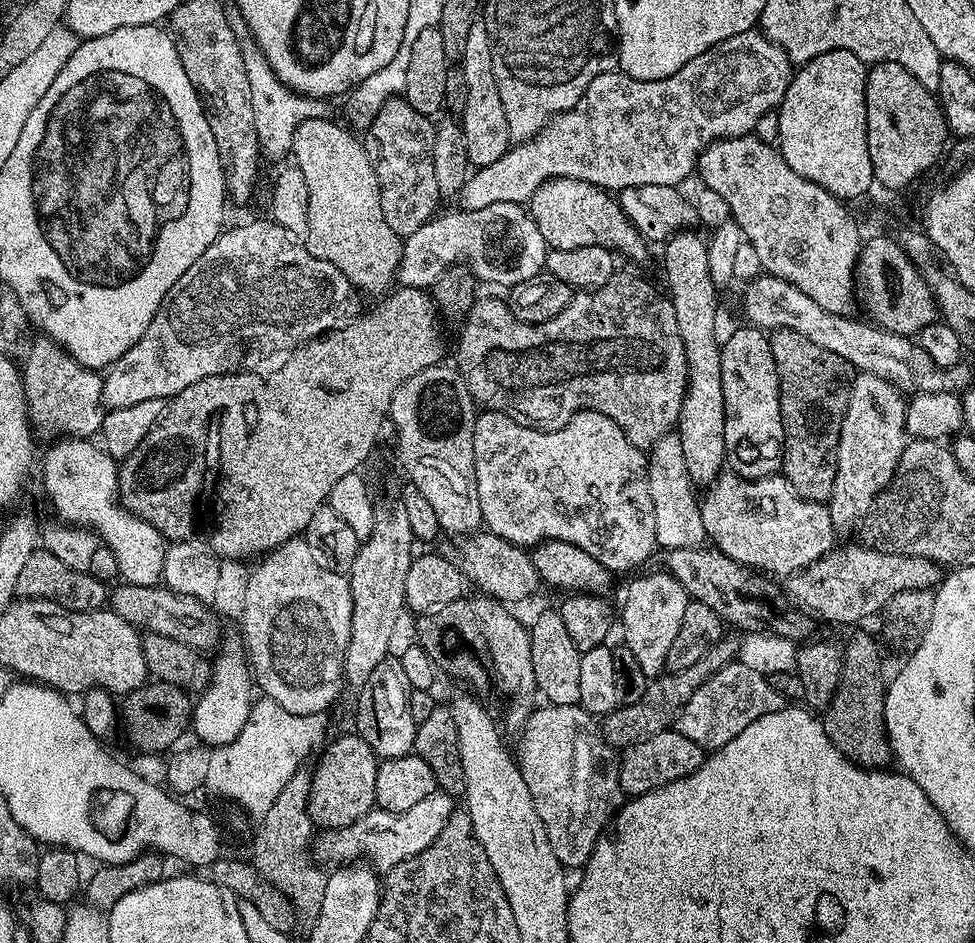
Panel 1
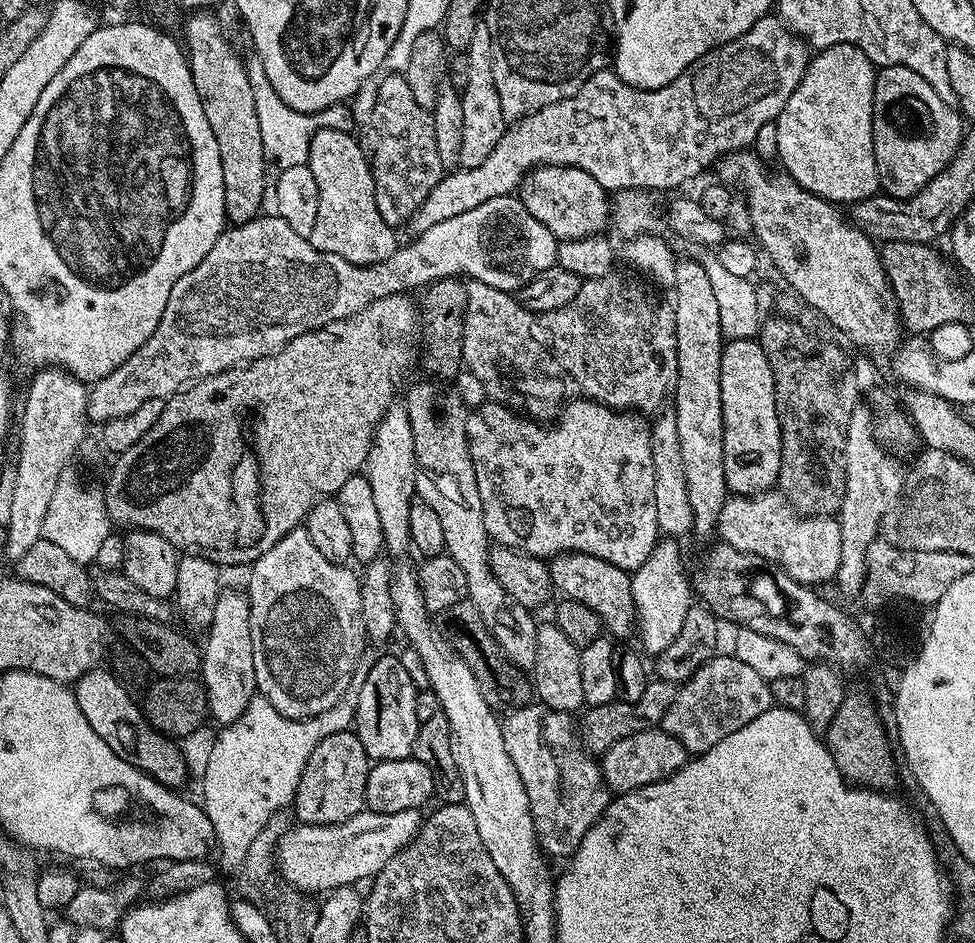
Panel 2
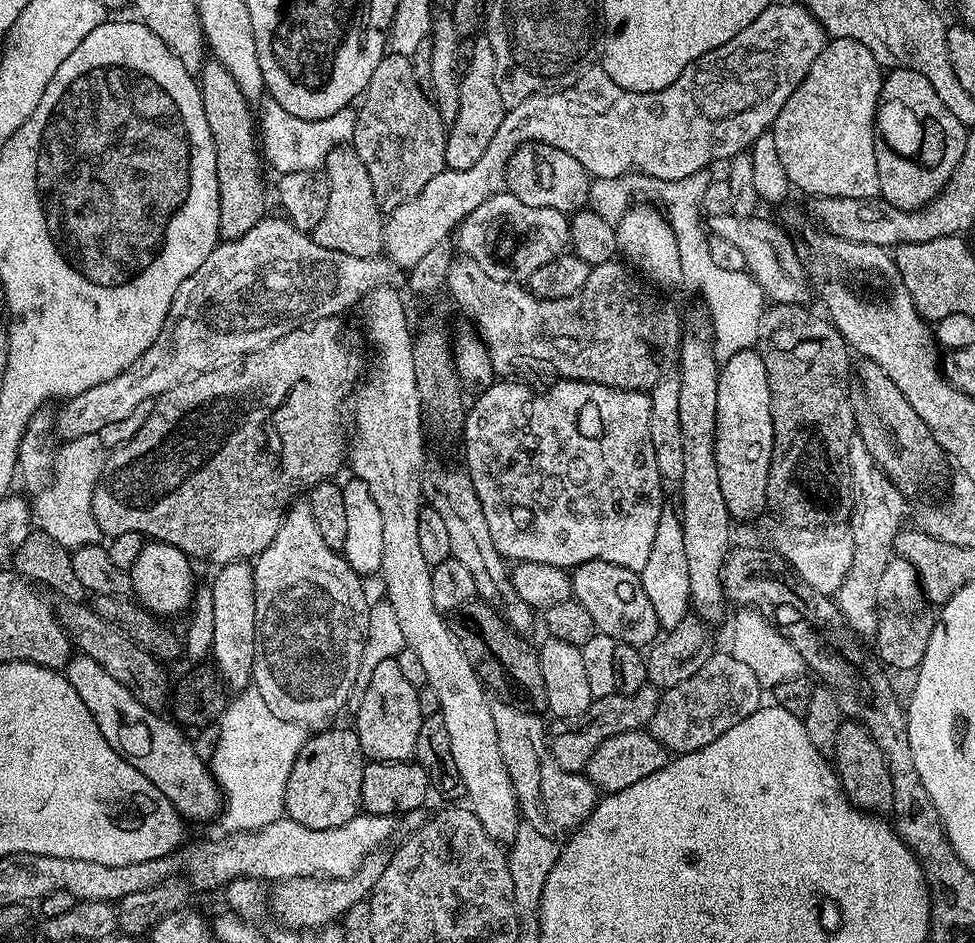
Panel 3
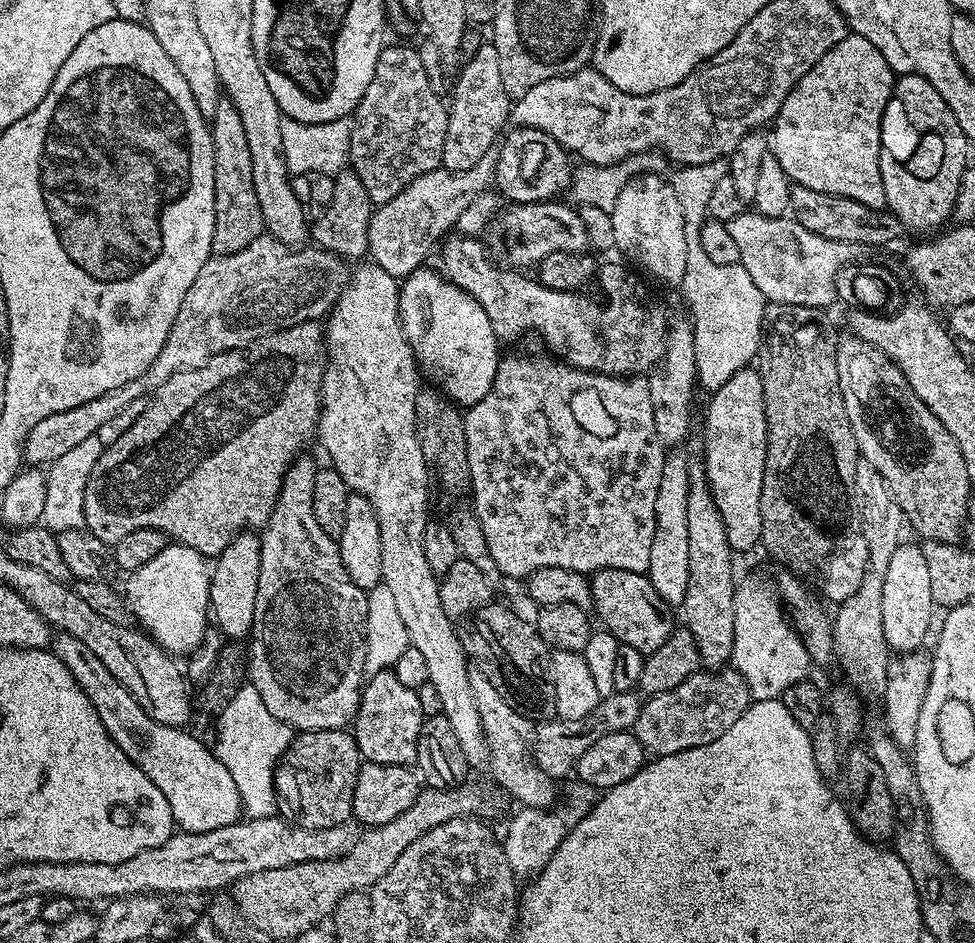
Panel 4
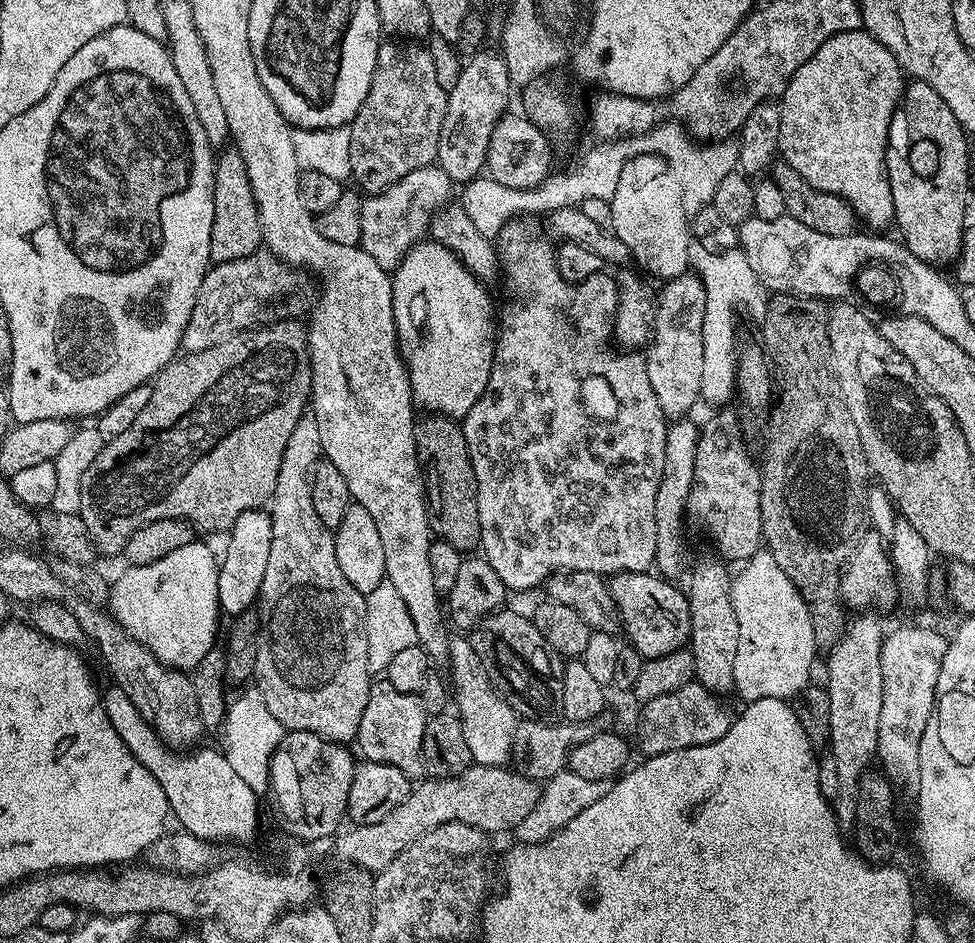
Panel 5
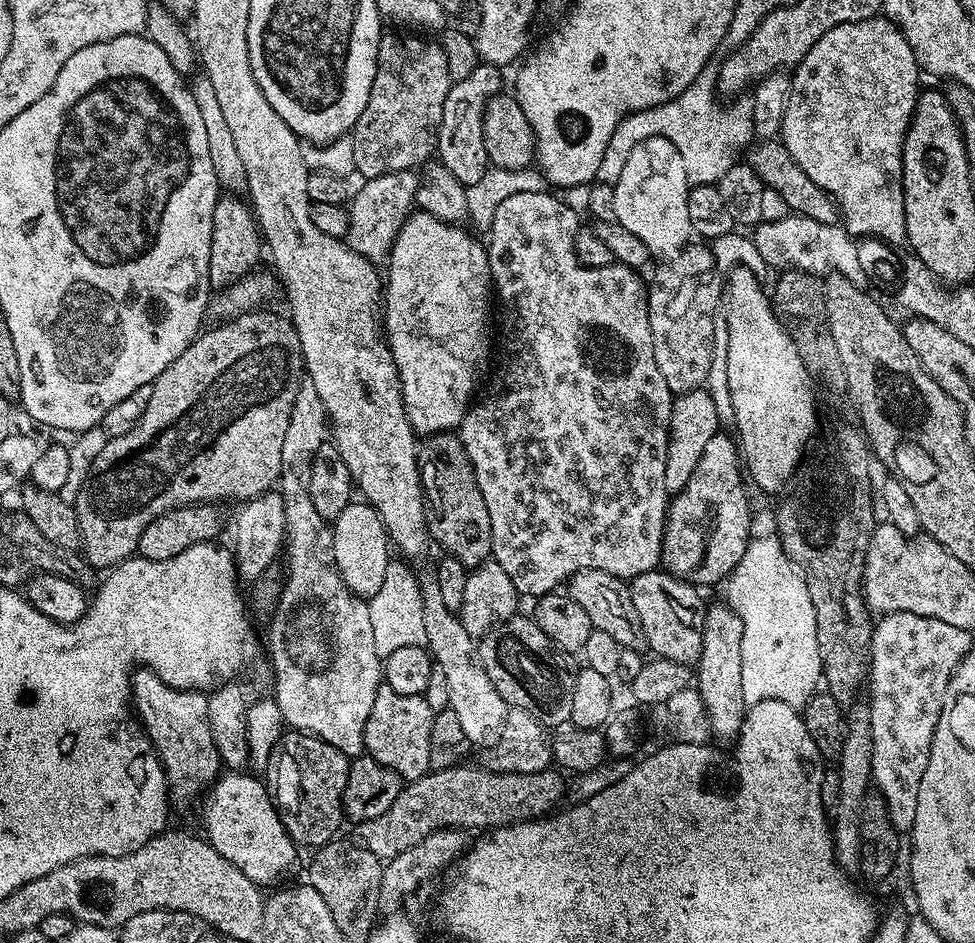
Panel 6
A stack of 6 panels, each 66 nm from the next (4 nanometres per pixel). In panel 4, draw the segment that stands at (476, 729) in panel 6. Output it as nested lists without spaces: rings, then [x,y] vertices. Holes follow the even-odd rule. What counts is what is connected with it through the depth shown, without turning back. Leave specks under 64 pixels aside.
[[[475,666],[469,667],[470,690],[474,690],[474,702],[478,705],[478,718],[482,722],[482,734],[488,747],[487,763],[492,763],[492,776],[514,796],[523,807],[550,809],[557,803],[557,781],[551,780],[536,764],[534,755],[534,724],[528,717],[516,712],[494,685]]]

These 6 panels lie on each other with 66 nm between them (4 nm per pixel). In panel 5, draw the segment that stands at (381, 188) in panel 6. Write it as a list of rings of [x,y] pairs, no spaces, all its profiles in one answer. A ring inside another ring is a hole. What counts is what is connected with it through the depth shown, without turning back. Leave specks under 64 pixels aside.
[[[429,166],[410,170],[410,174],[394,182],[394,186],[375,194],[365,195],[362,200],[362,234],[359,247],[364,248],[366,254],[370,254],[370,258],[374,258],[378,266],[382,266],[382,270],[386,270],[389,274],[395,273],[405,254],[429,235],[434,217],[453,199],[452,188],[454,181],[443,170],[438,166]]]

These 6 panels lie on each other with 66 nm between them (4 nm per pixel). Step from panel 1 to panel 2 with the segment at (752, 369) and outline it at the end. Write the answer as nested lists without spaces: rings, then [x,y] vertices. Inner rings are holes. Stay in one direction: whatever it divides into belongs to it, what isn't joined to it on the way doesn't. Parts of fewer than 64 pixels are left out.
[[[738,337],[729,339],[722,350],[722,462],[726,466],[726,482],[729,493],[737,496],[757,496],[777,487],[782,462],[782,434],[776,409],[776,391],[774,390],[774,370],[766,350],[762,350],[759,339]]]

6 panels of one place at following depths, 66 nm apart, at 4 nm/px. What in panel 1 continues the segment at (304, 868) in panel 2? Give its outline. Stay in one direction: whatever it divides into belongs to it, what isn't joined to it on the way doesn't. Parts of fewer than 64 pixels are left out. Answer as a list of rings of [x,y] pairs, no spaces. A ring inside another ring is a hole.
[[[434,791],[430,798],[422,798],[410,810],[401,812],[382,812],[373,810],[367,812],[358,822],[354,822],[345,828],[328,830],[319,837],[315,845],[314,852],[321,861],[329,860],[332,866],[340,866],[345,862],[356,862],[359,856],[368,856],[367,863],[371,865],[377,873],[387,874],[391,868],[398,866],[406,858],[426,850],[438,834],[442,834],[442,826],[452,816],[454,811],[453,797],[447,796],[445,792]]]

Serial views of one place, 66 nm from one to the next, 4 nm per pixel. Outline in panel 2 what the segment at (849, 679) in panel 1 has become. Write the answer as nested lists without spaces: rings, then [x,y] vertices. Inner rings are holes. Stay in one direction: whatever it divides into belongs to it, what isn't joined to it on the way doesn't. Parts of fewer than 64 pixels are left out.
[[[849,691],[838,707],[826,731],[826,743],[838,770],[849,785],[888,792],[896,784],[896,760],[892,757],[894,744],[885,721],[881,720],[873,697],[864,692]]]

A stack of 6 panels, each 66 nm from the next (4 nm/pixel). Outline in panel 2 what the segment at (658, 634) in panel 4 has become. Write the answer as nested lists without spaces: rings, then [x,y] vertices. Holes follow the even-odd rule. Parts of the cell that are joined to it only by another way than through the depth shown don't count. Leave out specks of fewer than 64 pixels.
[[[562,552],[551,557],[548,573],[552,575],[552,584],[561,597],[582,602],[590,606],[600,619],[601,625],[608,628],[613,637],[628,638],[636,628],[636,607],[632,597],[632,578],[625,569],[614,566],[602,558],[594,558],[594,554],[581,552]]]

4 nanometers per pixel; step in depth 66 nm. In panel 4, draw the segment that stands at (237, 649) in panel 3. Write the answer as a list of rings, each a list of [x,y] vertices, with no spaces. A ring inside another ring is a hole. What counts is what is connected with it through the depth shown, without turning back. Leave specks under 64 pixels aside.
[[[245,530],[232,540],[226,550],[215,557],[210,568],[212,585],[208,602],[215,627],[225,637],[240,640],[249,635],[254,622],[254,598],[258,598],[258,570],[262,566],[261,537],[255,531]]]

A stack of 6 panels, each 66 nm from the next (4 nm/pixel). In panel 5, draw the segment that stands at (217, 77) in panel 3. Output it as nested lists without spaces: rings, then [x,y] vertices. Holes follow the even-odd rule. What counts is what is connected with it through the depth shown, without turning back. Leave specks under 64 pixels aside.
[[[235,146],[225,147],[215,157],[214,167],[214,226],[210,230],[210,254],[215,263],[222,264],[261,251],[262,226],[258,222],[254,190],[246,174],[246,162],[239,149]]]

